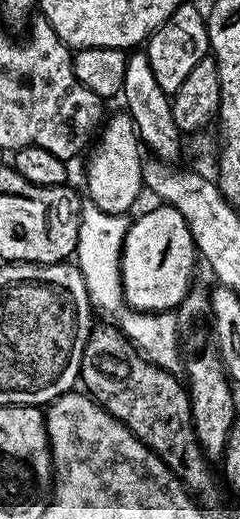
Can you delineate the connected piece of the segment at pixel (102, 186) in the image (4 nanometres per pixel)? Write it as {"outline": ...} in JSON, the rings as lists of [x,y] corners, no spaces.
{"outline":[[[126,113],[111,117],[105,122],[86,175],[89,202],[95,204],[102,212],[114,215],[127,214],[137,201],[144,186],[141,177],[142,145],[133,121]]]}

